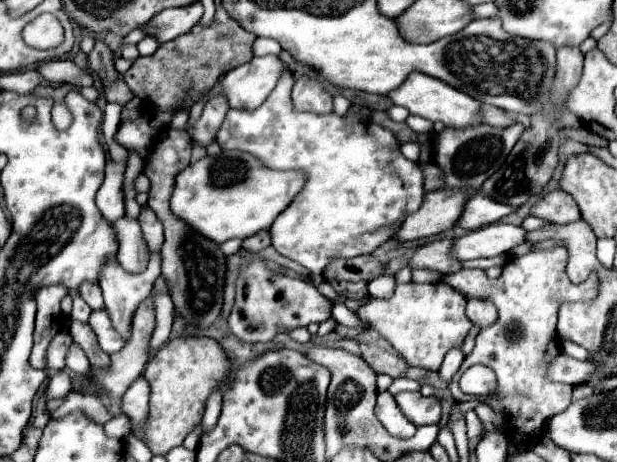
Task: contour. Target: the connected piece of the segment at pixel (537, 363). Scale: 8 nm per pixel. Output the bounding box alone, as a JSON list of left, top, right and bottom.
[443,247,599,437]

